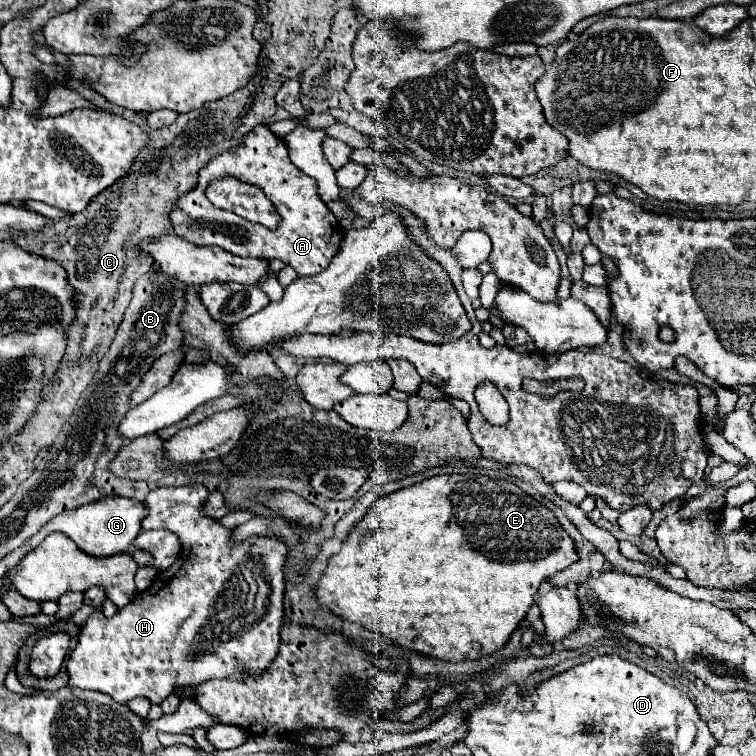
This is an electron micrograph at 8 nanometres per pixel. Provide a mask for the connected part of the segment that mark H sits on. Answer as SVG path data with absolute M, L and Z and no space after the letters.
M203 484L165 486L147 494L143 530L171 530L177 534L183 550L171 568L159 572L149 590L138 593L135 600L117 610L113 618L95 612L85 622L77 646L67 660L69 686L111 694L119 704L127 704L135 696L147 696L159 704L177 684L197 686L211 678L239 678L237 672L243 668L251 674L259 674L271 664L277 654L279 628L283 624L283 566L289 548L283 540L267 536L253 536L241 544L231 544L233 530L205 516L203 506L207 496L209 490Z

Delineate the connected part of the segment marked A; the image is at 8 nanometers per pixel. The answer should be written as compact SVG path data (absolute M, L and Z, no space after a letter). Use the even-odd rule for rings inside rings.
M263 124L243 136L243 144L239 144L239 148L231 148L231 152L223 152L223 156L215 156L215 160L211 160L207 168L199 170L199 186L195 186L193 192L185 192L183 196L179 196L179 200L175 200L175 208L171 210L171 230L191 244L219 246L235 256L261 260L279 258L289 264L299 276L315 276L323 272L341 244L339 238L343 240L343 228L339 226L333 212L319 198L317 182L295 168L295 164L291 164L285 142ZM225 174L255 184L265 192L265 196L275 204L281 214L281 224L277 230L247 222L233 212L215 208L207 200L207 184Z

